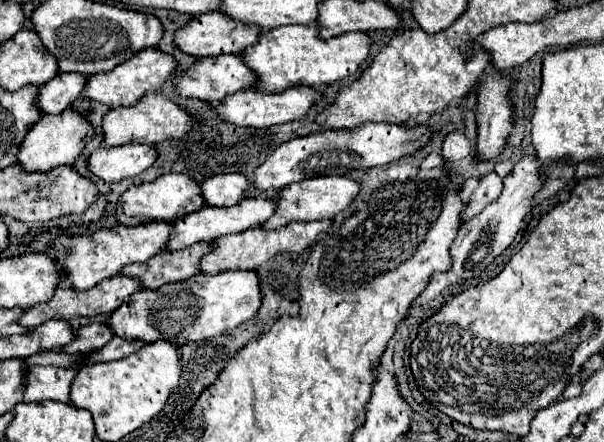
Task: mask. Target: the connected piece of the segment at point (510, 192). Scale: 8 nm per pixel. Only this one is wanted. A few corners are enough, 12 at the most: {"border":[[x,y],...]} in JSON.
{"border":[[522,156],[498,200],[460,226],[452,270],[436,272],[412,308],[484,272],[512,244],[542,186]]}

